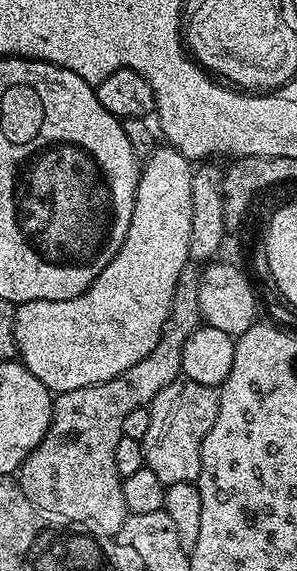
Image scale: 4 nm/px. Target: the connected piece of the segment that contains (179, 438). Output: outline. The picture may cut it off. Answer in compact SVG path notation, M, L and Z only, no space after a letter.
M182 377L168 383L150 400L148 415L148 432L141 441L145 468L150 469L166 486L172 483L197 482L200 475L200 455L202 444L212 431L218 414L218 389L213 385L196 383Z

